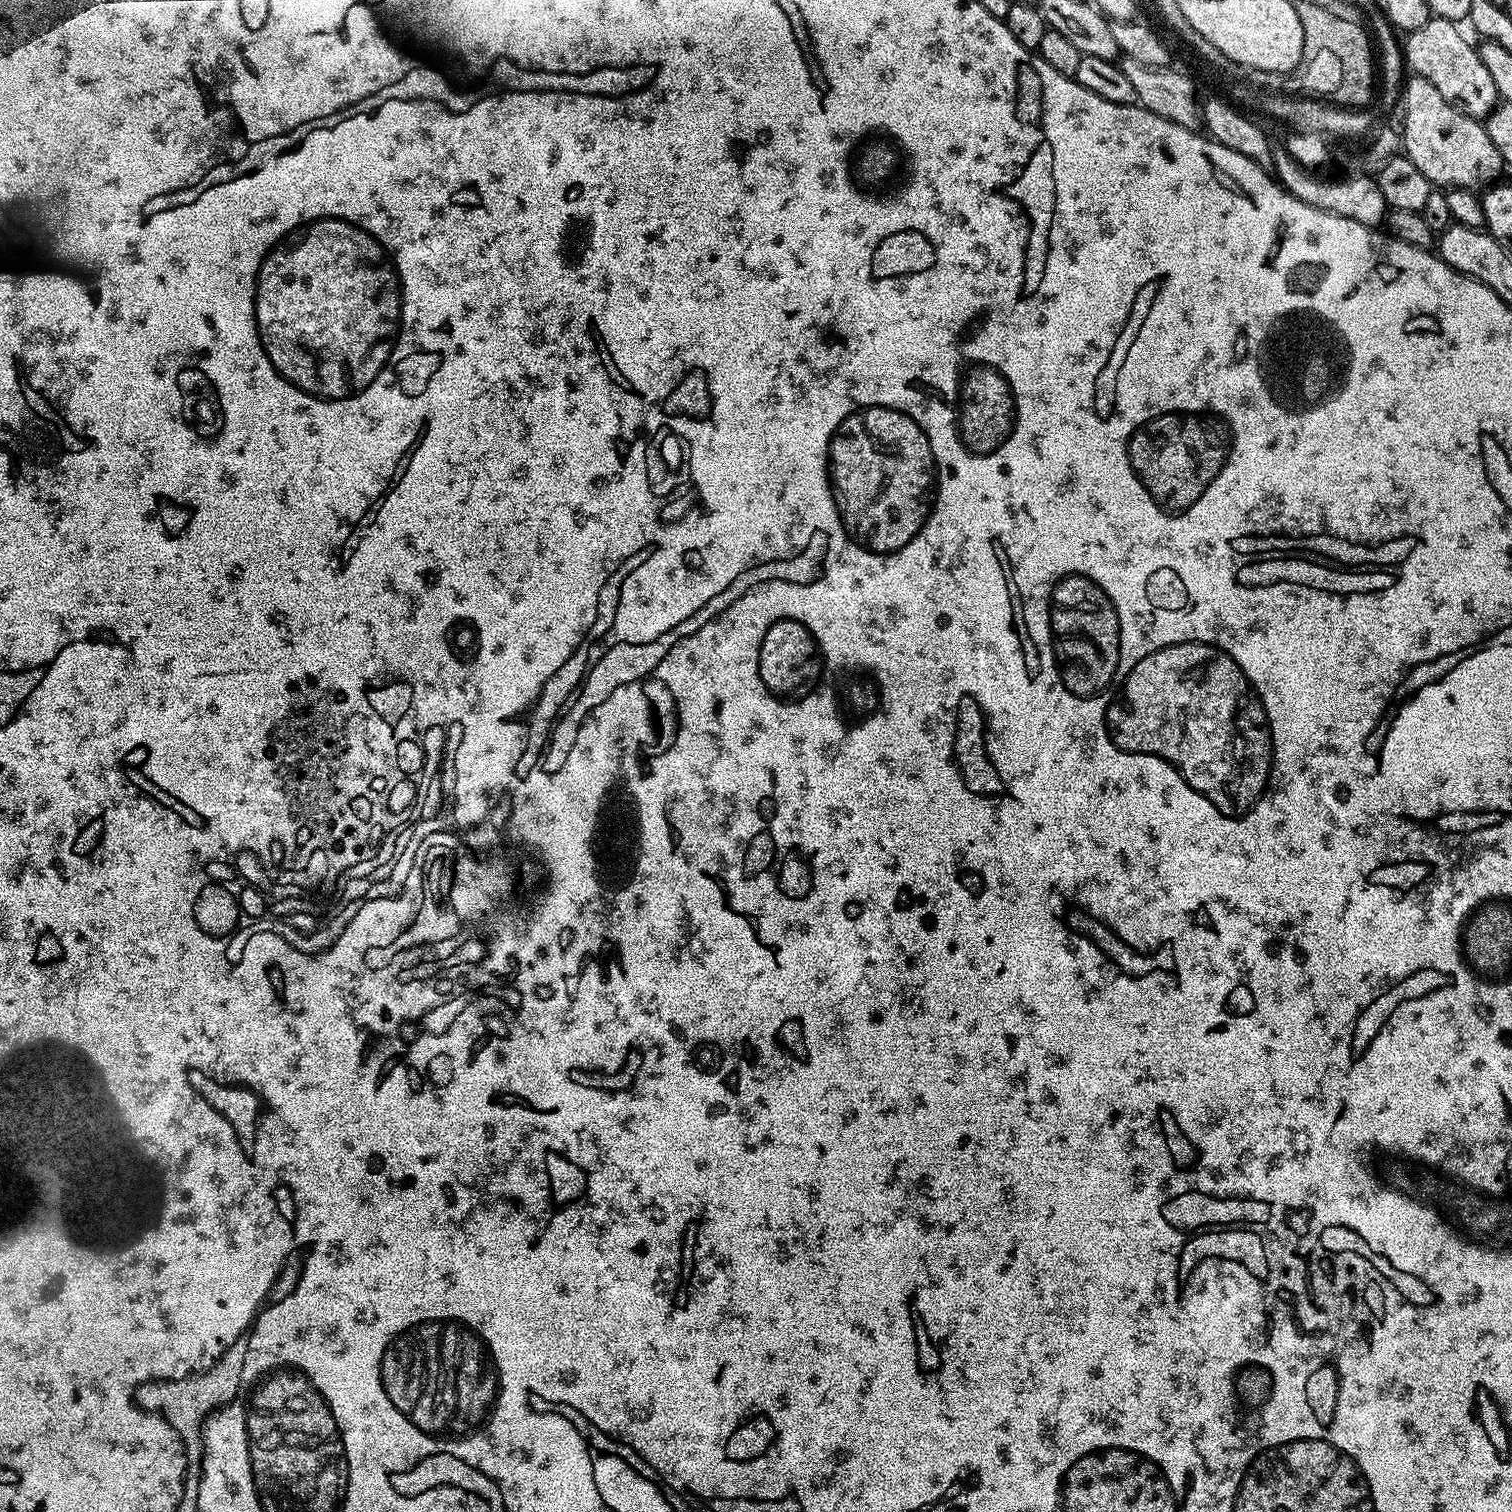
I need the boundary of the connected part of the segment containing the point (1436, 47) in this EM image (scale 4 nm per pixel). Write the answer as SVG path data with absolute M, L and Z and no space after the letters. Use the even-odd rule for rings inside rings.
M1431 17L1426 26L1407 33L1402 51L1407 67L1415 75L1426 78L1433 84L1438 94L1462 114L1483 121L1498 106L1494 82L1486 71L1474 44L1470 44L1457 29L1453 21ZM1408 40L1408 41L1407 41Z

